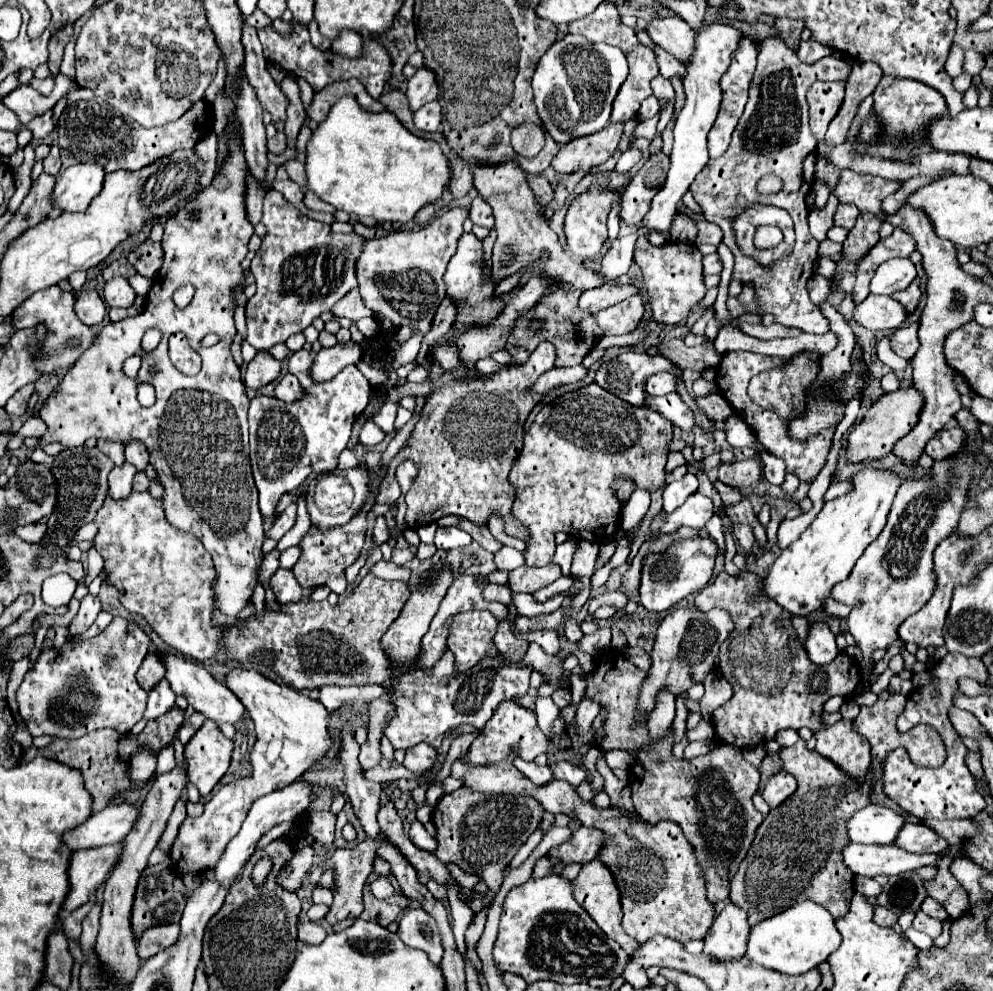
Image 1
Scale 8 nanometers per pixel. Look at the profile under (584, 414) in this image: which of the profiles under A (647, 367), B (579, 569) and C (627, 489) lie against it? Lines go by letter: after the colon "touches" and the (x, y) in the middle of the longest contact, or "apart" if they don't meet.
A: touches (616, 396)
B: touches (588, 539)
C: touches (612, 490)

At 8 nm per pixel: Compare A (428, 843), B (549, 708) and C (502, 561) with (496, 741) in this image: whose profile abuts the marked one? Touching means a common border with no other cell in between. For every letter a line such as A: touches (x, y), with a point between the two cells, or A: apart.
A: apart
B: touches (550, 724)
C: apart

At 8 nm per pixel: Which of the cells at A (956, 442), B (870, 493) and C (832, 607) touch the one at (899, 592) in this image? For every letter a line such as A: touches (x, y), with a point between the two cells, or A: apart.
A: touches (961, 451)
B: touches (869, 543)
C: touches (843, 603)

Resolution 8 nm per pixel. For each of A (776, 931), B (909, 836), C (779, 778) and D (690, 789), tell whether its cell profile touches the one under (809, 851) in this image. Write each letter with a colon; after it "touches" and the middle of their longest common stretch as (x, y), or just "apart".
A: touches (797, 903)
B: apart
C: touches (793, 791)
D: touches (743, 857)

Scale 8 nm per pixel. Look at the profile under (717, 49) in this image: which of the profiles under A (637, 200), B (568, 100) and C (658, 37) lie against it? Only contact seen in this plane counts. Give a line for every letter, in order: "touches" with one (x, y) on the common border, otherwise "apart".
A: touches (658, 190)
B: apart
C: touches (693, 46)

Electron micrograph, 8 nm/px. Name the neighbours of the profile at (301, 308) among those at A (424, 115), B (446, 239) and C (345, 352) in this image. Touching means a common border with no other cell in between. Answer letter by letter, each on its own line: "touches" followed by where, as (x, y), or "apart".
A: apart
B: touches (354, 264)
C: apart

